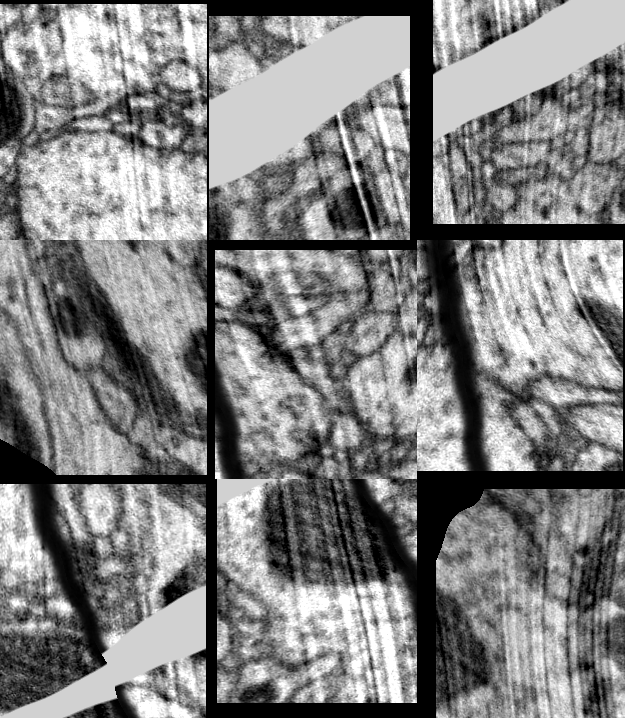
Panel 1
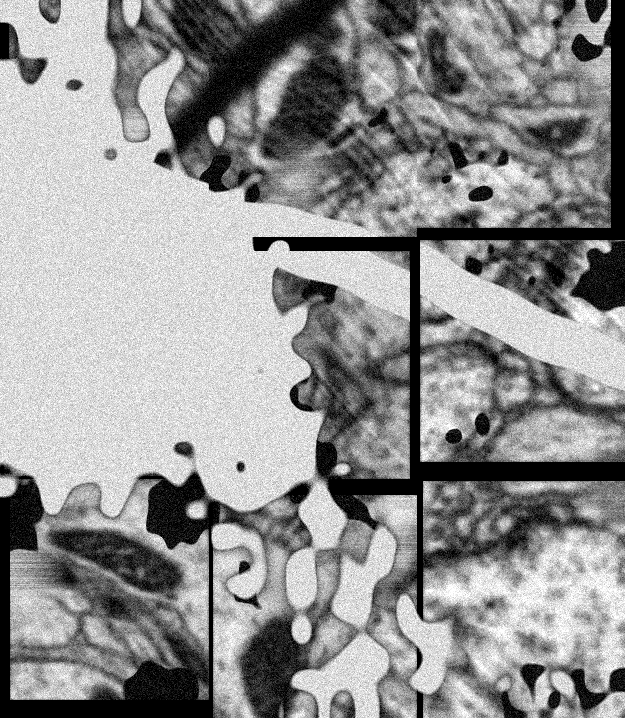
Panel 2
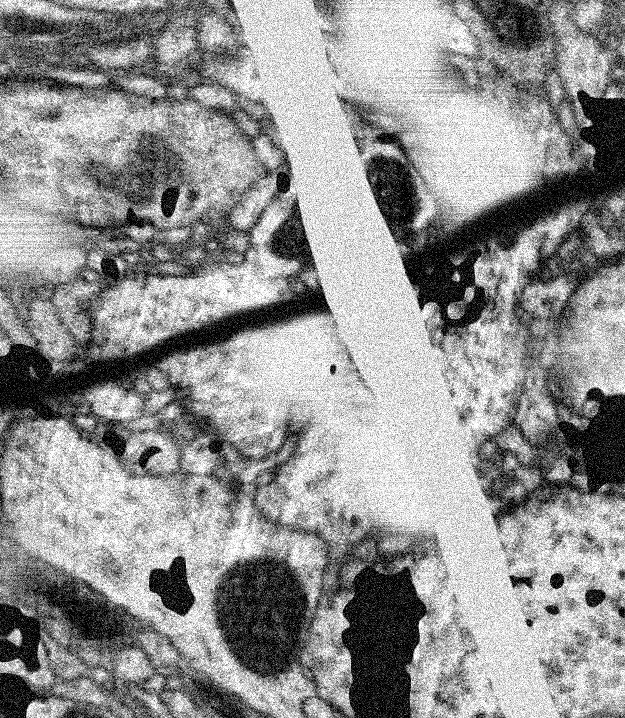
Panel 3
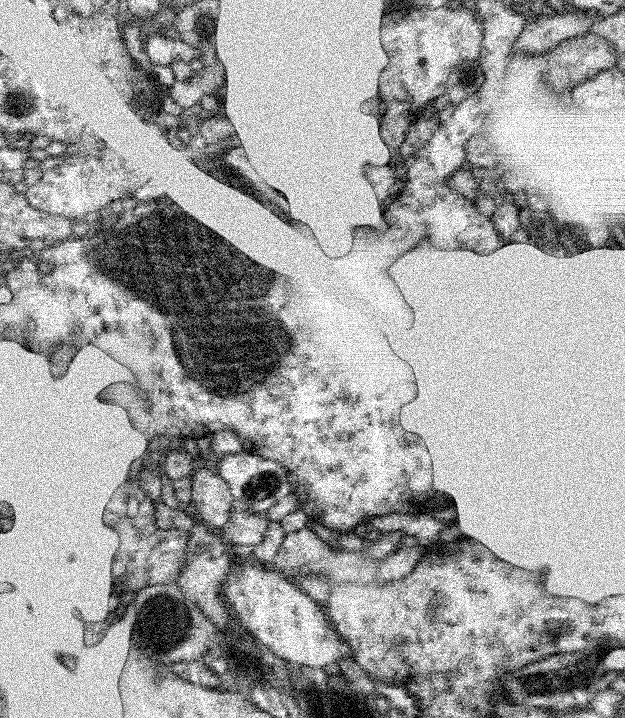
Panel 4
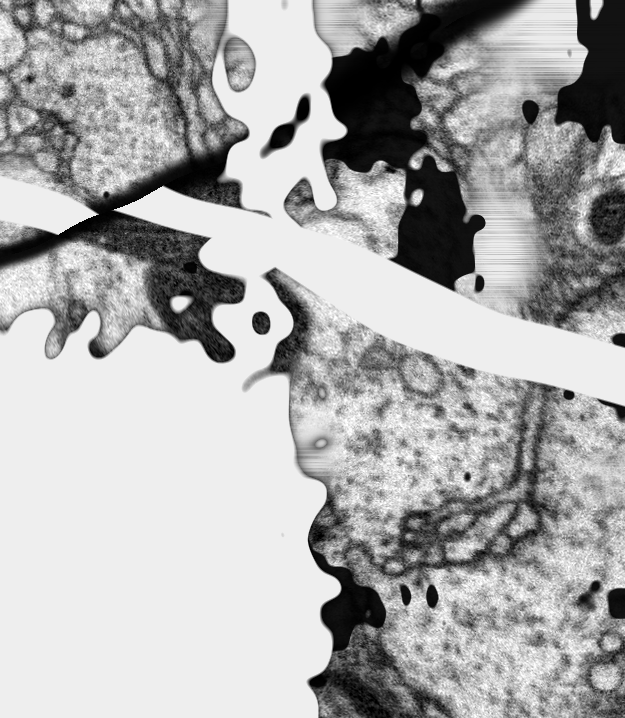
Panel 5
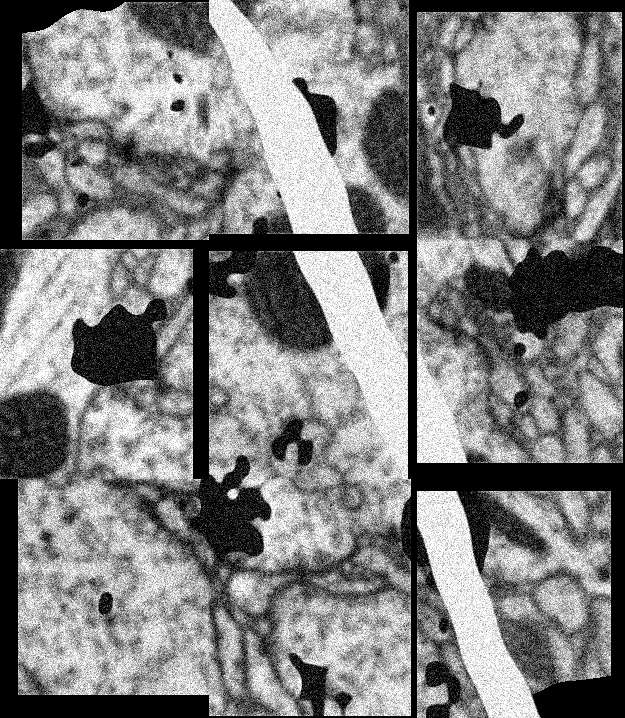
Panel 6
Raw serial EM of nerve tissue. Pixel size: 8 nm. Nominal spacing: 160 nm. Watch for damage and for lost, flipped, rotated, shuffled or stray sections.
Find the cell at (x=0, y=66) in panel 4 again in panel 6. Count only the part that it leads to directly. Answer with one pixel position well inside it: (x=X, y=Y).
(x=513, y=87)

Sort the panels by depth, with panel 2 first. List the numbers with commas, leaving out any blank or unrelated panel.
2, 3, 6, 1, 5, 4

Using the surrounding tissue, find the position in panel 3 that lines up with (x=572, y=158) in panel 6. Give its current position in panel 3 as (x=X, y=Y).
(x=148, y=104)

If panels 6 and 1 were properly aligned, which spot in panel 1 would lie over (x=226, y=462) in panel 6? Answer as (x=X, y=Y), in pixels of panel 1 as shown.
(x=407, y=691)

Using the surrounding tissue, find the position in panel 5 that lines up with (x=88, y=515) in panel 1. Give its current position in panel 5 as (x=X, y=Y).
(x=206, y=94)

